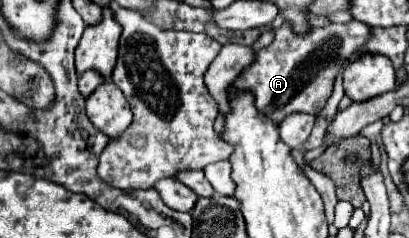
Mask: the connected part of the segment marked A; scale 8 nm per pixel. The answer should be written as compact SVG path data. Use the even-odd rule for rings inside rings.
M356 19L348 23L328 23L326 27L310 27L304 35L294 33L290 23L274 29L274 41L256 51L254 65L246 67L236 79L234 87L240 91L250 91L254 95L258 111L262 111L274 125L280 125L286 115L322 111L332 95L334 79L344 63L370 41L372 27L358 23Z

